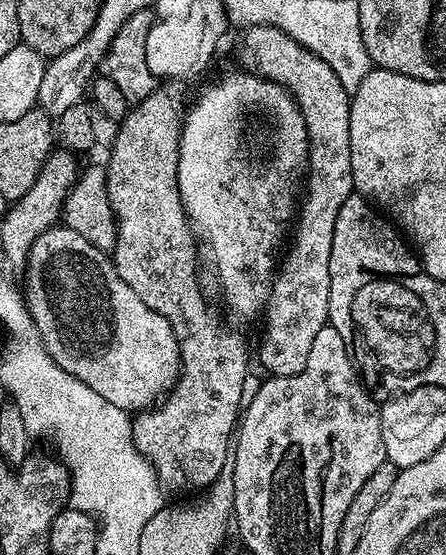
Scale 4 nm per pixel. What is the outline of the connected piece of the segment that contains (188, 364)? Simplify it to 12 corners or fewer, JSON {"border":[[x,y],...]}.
{"border":[[157,89],[106,160],[115,271],[181,374],[131,424],[168,492],[229,460],[247,343],[199,288],[181,107]]}

